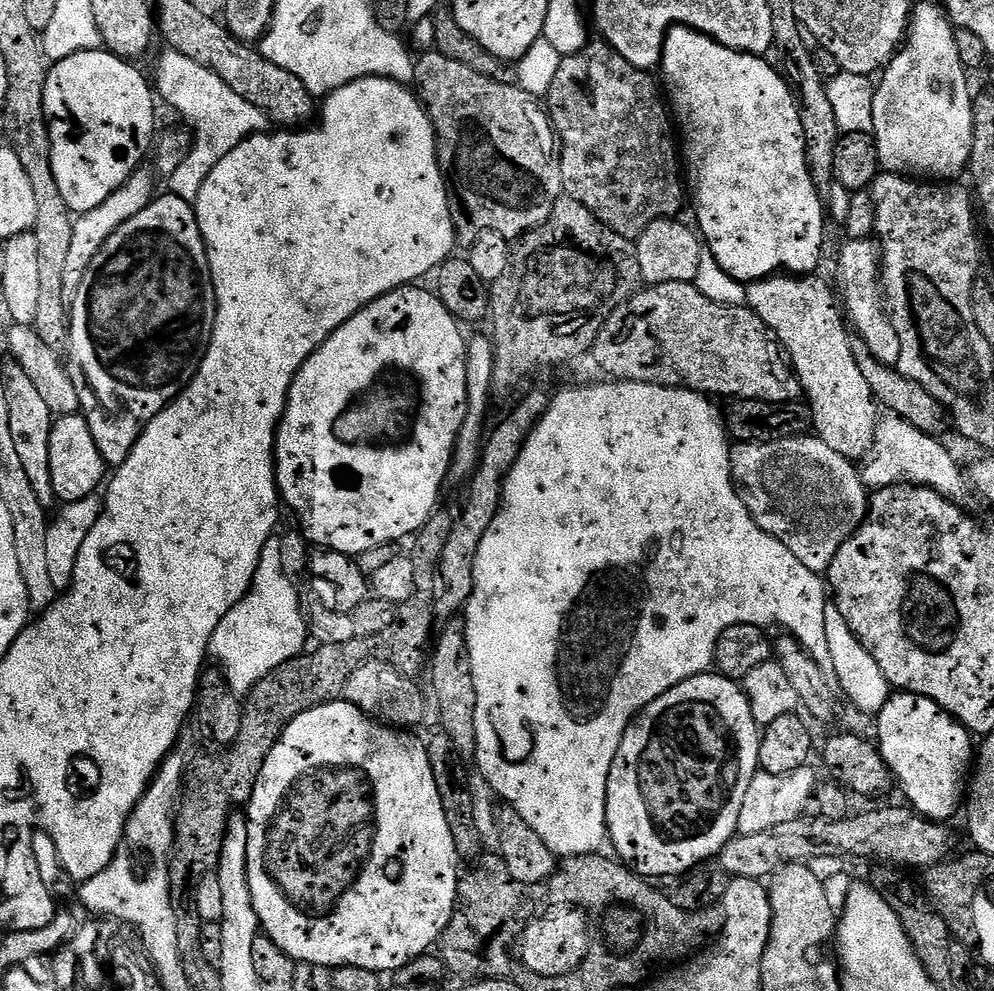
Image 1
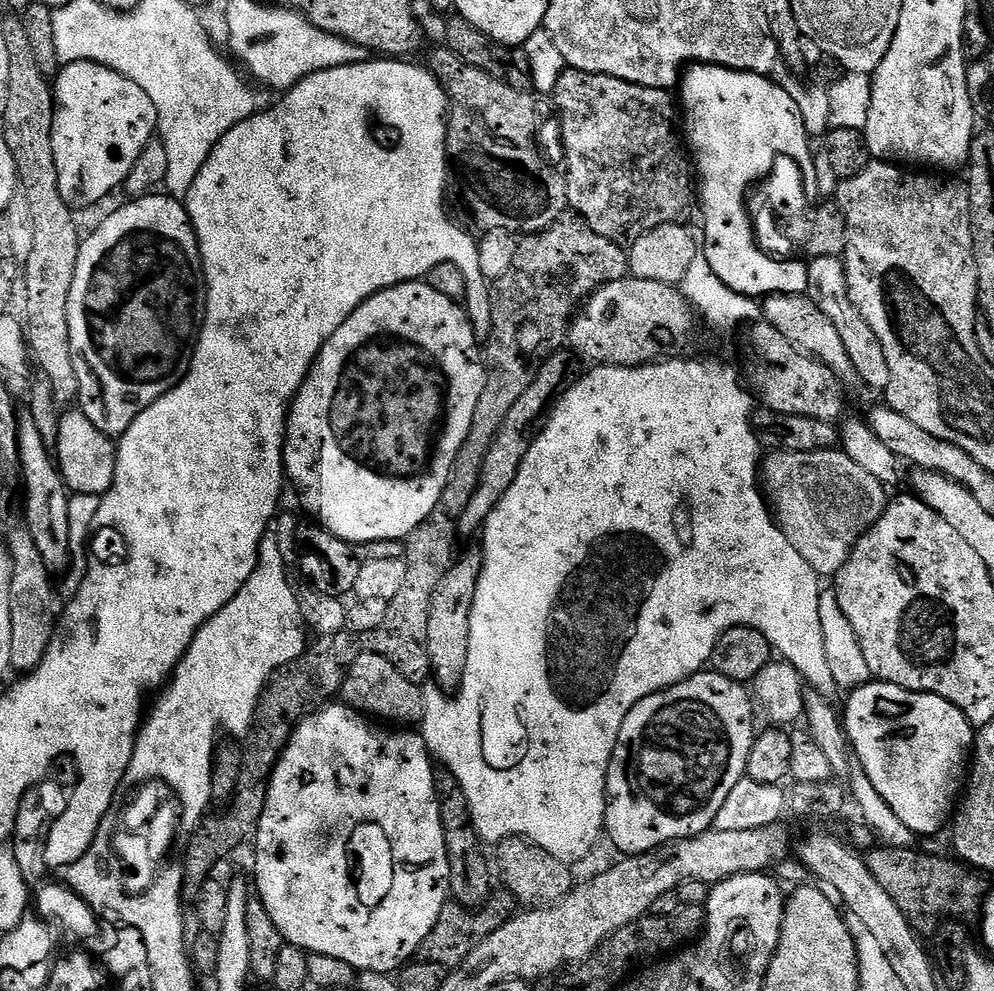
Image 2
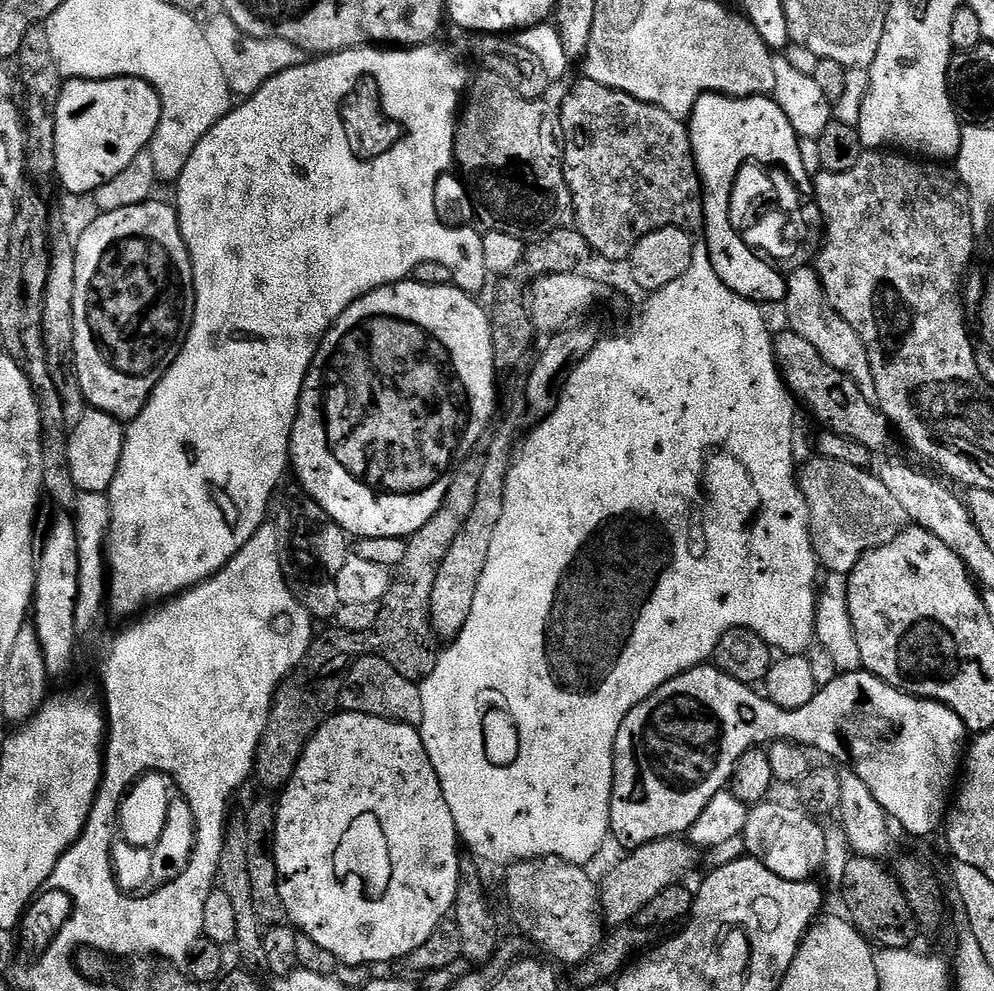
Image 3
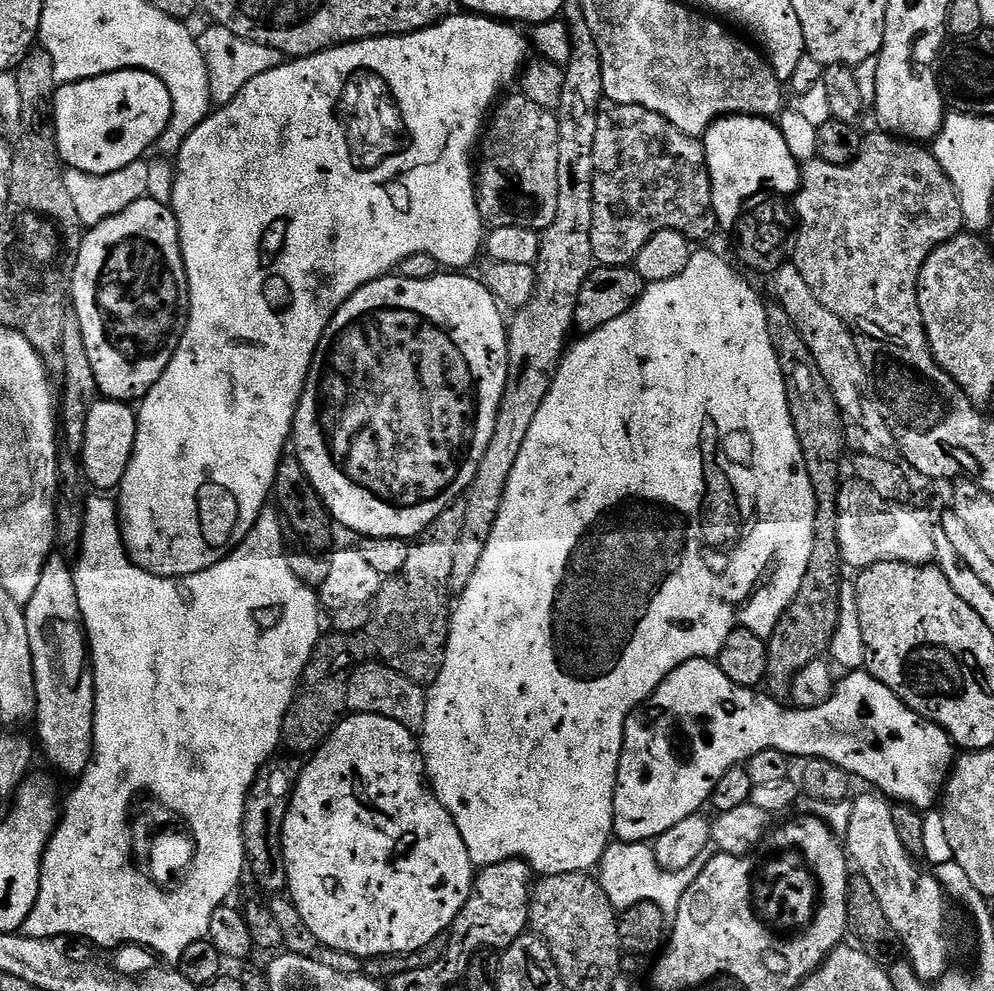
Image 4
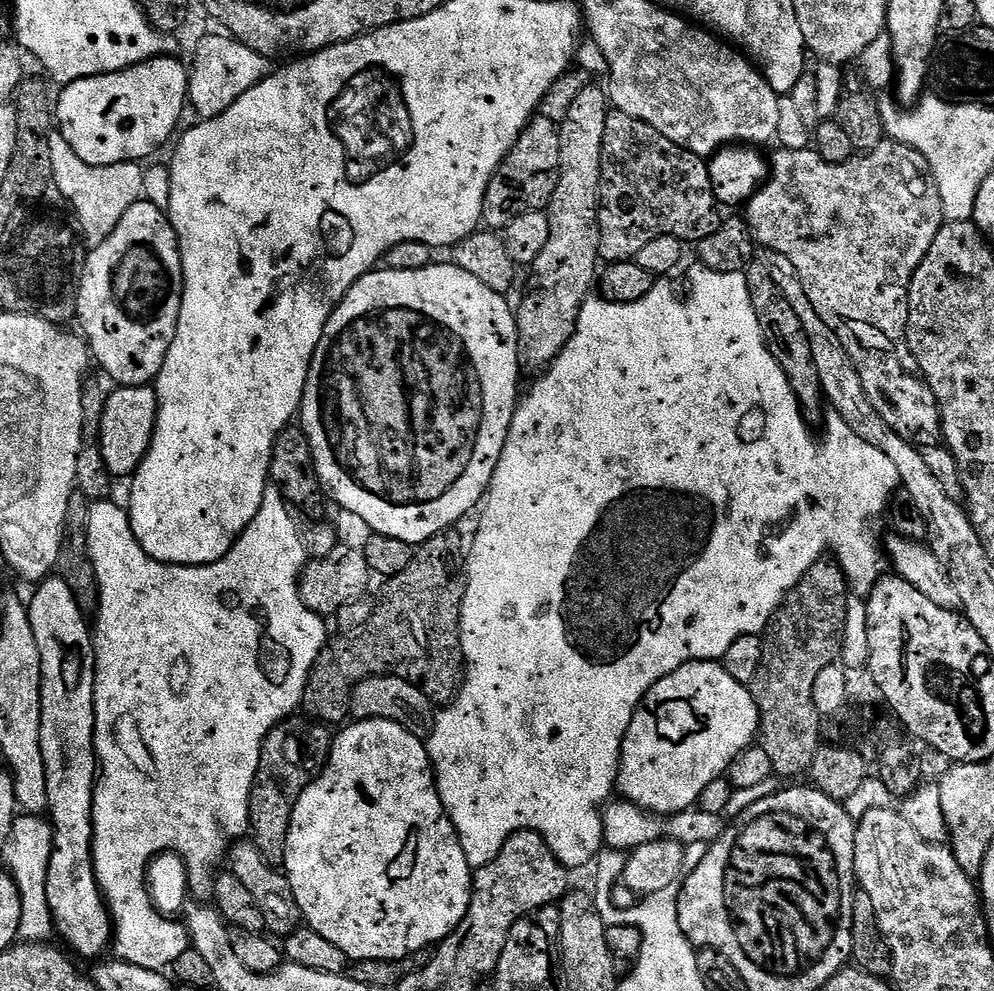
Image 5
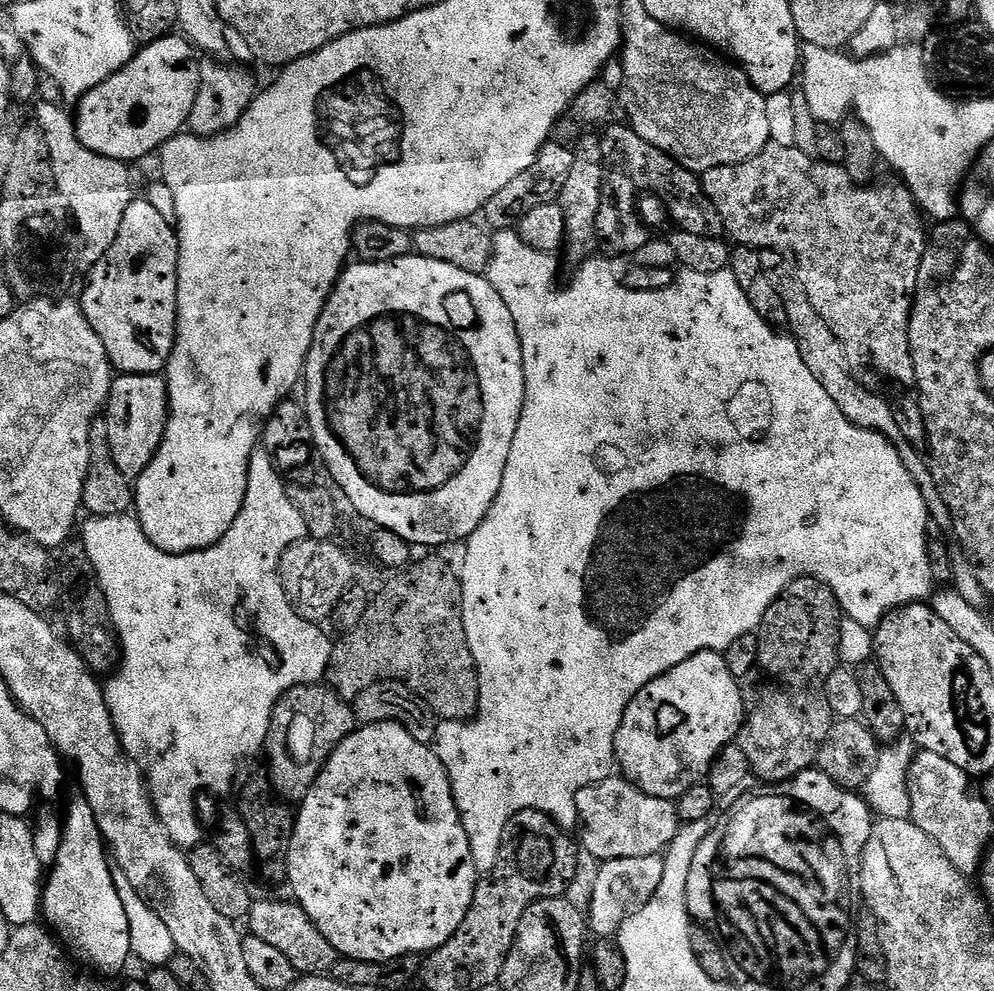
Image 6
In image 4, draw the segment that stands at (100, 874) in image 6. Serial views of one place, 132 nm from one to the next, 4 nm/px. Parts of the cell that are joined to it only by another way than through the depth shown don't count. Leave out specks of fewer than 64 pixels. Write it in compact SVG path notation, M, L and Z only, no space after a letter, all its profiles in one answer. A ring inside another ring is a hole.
M63 555L49 556L42 566L42 578L34 589L34 598L23 605L26 630L30 633L30 654L34 658L34 682L36 683L36 714L34 725L40 735L40 744L48 760L64 776L79 778L92 760L92 735L94 734L94 706L96 683L90 667L88 637L84 635L84 619L78 606L78 590L74 590L73 565Z

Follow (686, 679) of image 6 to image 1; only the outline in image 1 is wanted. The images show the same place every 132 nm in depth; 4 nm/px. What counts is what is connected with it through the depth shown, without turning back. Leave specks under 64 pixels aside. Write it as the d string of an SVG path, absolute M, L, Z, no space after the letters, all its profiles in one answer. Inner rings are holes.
M701 674L691 676L686 682L674 686L662 698L650 702L641 710L639 716L632 721L626 730L622 742L618 746L618 754L614 754L614 766L610 766L608 779L608 793L606 794L606 822L608 823L607 839L616 847L615 855L638 876L656 878L652 876L676 876L685 874L701 867L711 858L719 857L720 852L737 835L738 814L742 810L742 801L746 798L746 790L750 782L756 777L760 767L761 729L758 727L754 714L750 710L748 695L737 681L728 680L719 674ZM897 691L889 695L888 701L882 706L875 720L877 736L875 739L878 741L880 753L886 766L892 772L898 788L900 784L905 798L909 800L905 801L927 820L951 821L951 816L959 808L961 811L962 801L966 796L966 777L969 775L970 765L974 760L973 737L968 729L958 723L945 708L938 706L938 702L925 696L915 696L913 692Z

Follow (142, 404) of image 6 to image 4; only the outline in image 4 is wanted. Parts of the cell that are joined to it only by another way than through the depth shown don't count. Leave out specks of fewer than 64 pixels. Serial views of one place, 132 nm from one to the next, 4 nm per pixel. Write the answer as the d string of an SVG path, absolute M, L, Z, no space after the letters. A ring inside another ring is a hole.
M98 398L94 406L90 406L90 415L86 417L86 442L78 459L84 470L85 481L97 493L108 494L111 488L113 491L120 487L126 466L130 466L130 458L134 454L134 438L138 434L136 414L137 409L122 400Z

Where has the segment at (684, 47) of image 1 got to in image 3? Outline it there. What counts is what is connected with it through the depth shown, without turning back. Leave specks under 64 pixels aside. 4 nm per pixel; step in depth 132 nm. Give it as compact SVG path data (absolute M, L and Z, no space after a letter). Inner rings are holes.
M707 92L705 96L698 98L687 125L692 139L696 169L700 172L700 183L704 189L702 243L708 247L714 274L718 274L718 278L722 278L722 282L726 282L726 286L730 286L730 290L734 290L734 294L742 298L755 300L761 306L783 305L788 289L785 273L777 270L767 259L761 258L748 248L743 235L731 225L730 196L739 170L744 164L755 161L758 165L766 166L769 160L781 162L781 168L788 172L801 193L811 193L814 188L814 177L808 173L806 166L802 166L801 137L797 136L794 126L790 126L790 118L786 118L786 114L782 112L782 106L778 106L772 96L719 96L716 92Z

